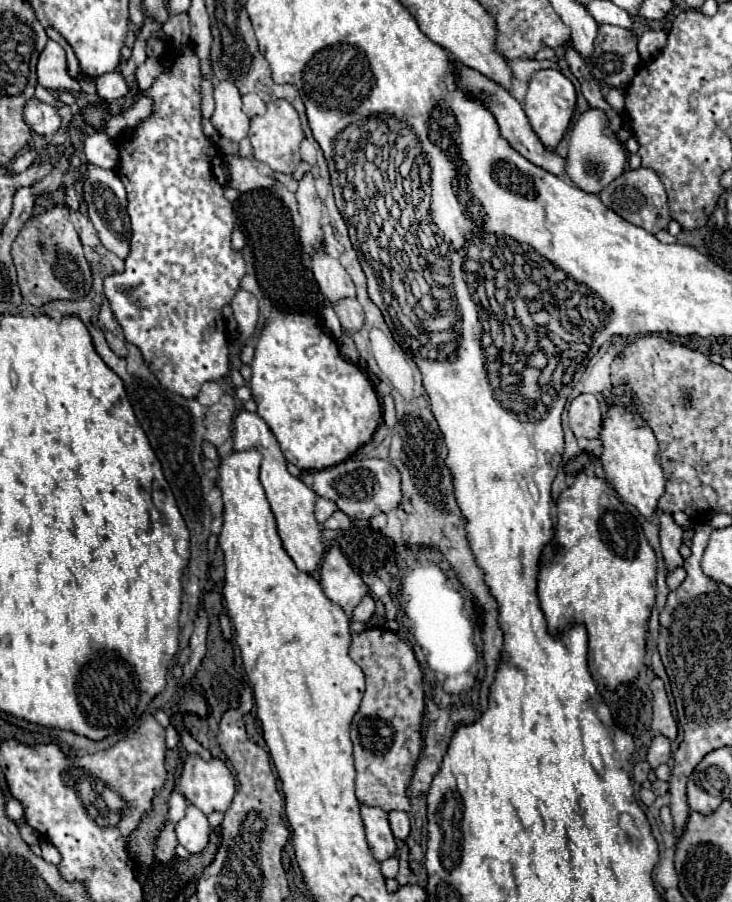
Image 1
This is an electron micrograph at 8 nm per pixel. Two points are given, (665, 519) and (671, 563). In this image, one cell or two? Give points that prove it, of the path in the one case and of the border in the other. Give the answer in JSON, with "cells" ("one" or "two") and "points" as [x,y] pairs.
{"cells":"one","points":[[665,541]]}

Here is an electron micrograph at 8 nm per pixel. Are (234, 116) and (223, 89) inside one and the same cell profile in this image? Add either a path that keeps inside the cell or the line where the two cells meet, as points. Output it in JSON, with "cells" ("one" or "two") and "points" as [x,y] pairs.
{"cells":"one","points":[[231,102]]}

